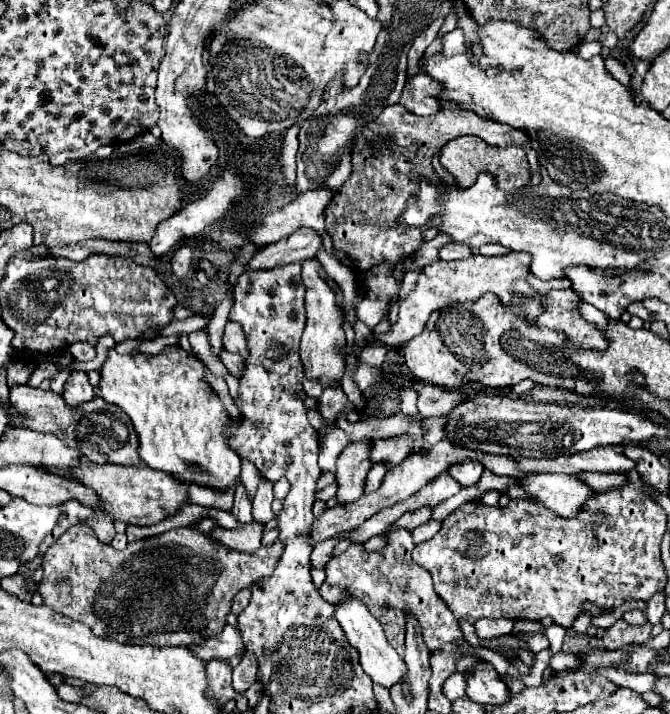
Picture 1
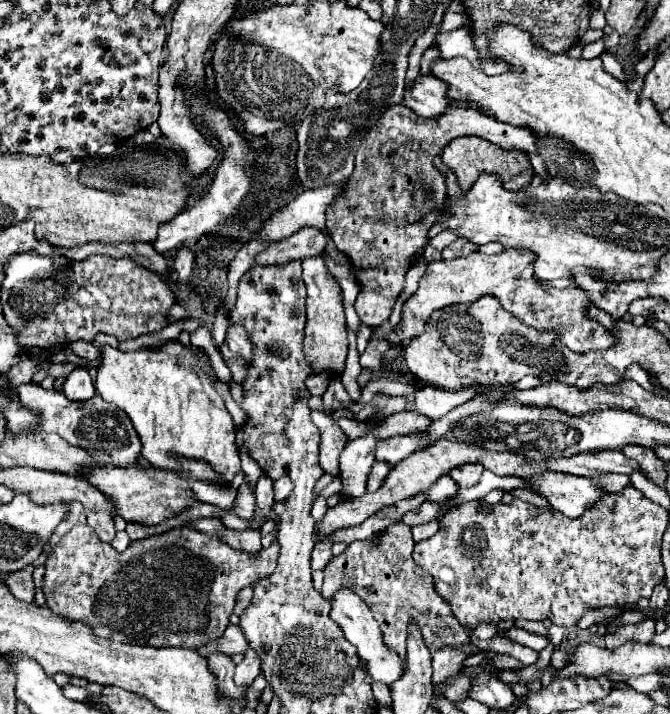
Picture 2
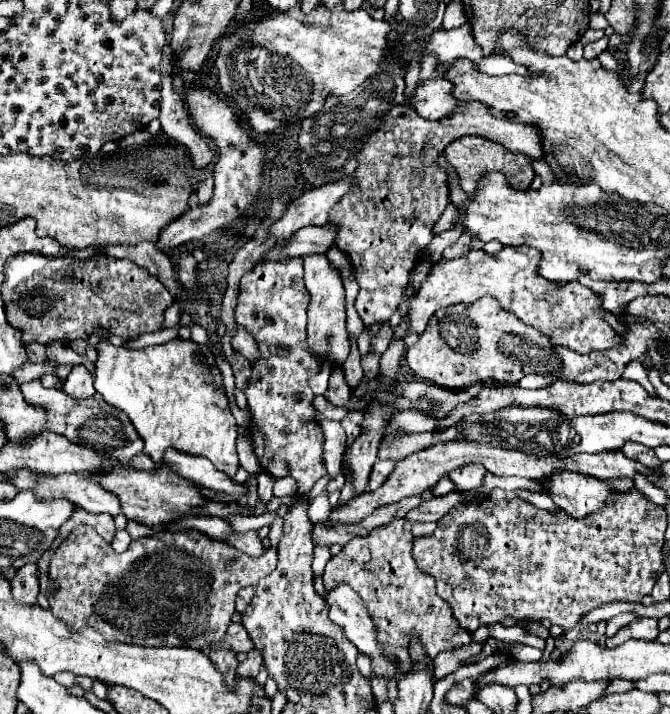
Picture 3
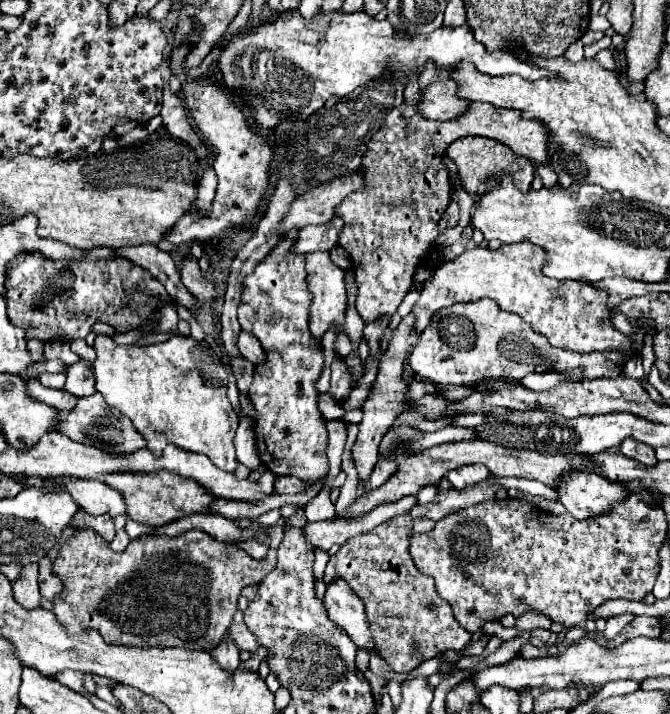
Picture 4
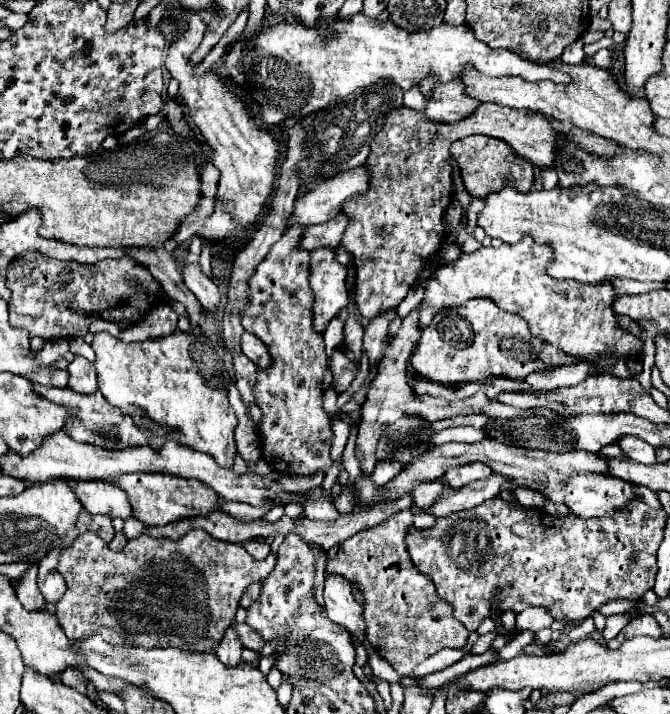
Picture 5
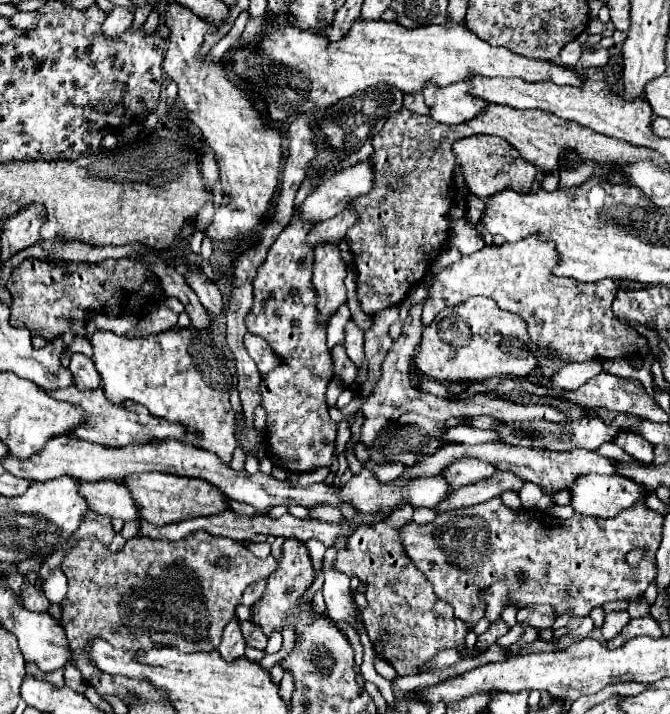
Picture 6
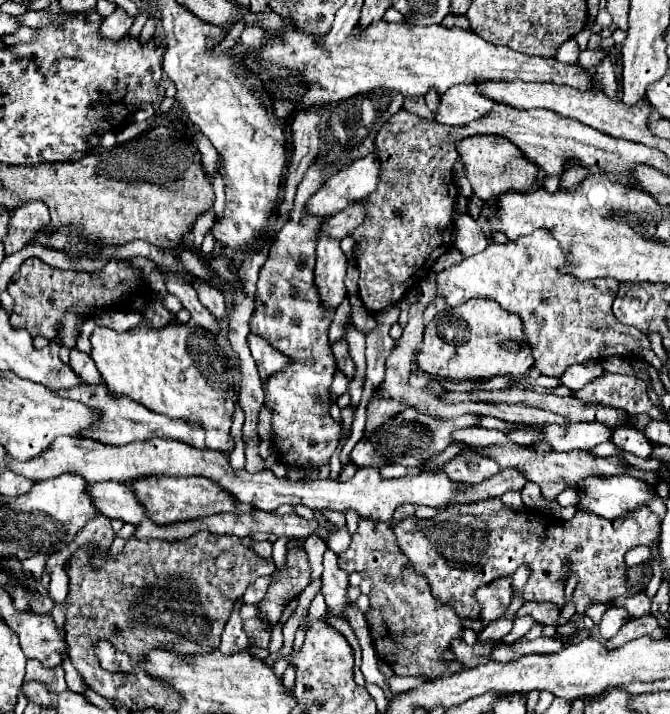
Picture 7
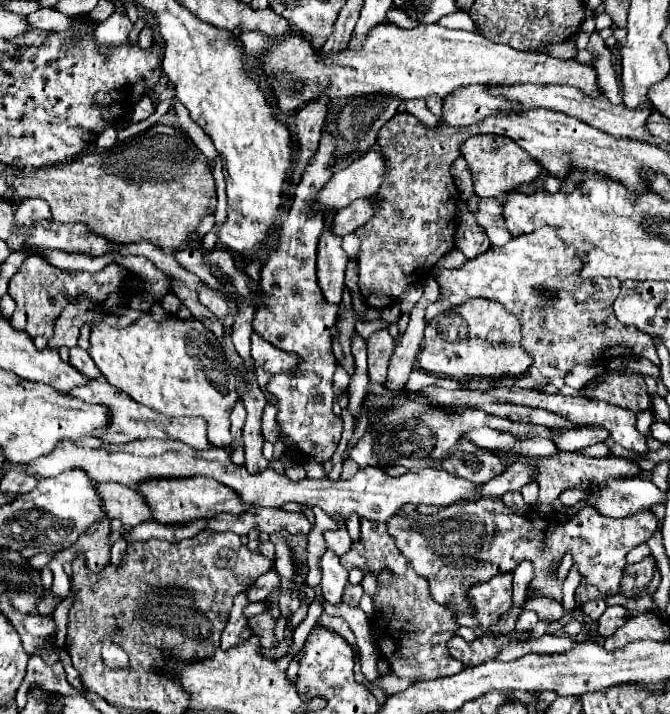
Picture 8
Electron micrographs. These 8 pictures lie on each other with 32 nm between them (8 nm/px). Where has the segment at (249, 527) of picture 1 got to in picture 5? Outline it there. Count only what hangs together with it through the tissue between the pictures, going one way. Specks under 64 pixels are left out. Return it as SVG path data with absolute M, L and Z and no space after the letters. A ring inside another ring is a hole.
M248 540L242 544L246 548L246 552L254 558L264 558L270 554L270 546L266 542L258 542L258 540Z

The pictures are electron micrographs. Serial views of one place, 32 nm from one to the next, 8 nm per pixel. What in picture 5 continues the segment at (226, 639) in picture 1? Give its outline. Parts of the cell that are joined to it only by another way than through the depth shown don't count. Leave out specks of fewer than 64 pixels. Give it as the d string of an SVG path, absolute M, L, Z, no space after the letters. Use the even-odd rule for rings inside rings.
M234 624L234 632L238 634L238 640L242 642L242 648L248 648L248 650L260 650L264 646L264 640L260 636L256 636L256 632L246 624Z

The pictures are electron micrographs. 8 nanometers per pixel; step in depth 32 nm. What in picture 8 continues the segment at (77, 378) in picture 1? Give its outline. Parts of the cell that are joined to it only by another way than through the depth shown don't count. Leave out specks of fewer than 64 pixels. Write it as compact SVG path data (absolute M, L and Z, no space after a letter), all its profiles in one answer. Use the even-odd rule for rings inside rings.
M74 346L70 350L70 364L78 370L78 372L84 372L84 376L88 376L90 380L98 380L100 378L100 370L96 368L94 360L90 358L90 354L78 346Z

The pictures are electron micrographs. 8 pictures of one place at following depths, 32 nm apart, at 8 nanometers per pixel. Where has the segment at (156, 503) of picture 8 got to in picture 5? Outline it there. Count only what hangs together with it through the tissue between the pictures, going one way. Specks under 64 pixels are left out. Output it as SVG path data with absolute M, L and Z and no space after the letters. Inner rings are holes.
M134 472L134 474L116 476L116 480L108 480L108 482L128 492L128 502L132 504L134 518L146 526L166 526L182 518L192 518L198 514L210 514L218 510L216 492L212 492L212 488L208 488L200 480L192 480L192 478L188 480L188 478L172 476L168 472L154 472L154 474Z

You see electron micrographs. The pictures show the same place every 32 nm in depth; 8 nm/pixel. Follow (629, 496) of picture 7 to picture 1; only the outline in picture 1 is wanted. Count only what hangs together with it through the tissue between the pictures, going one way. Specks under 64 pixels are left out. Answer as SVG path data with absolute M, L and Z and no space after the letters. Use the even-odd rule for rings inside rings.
M532 474L518 480L518 486L538 504L558 516L576 516L592 490L568 474Z

